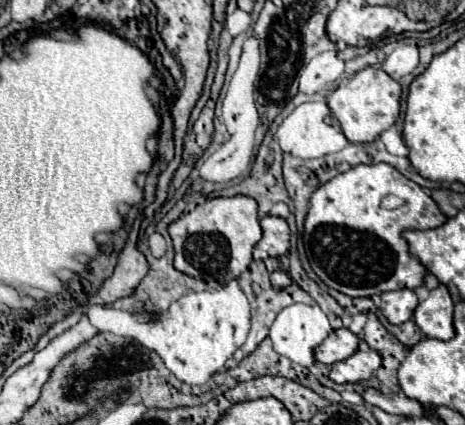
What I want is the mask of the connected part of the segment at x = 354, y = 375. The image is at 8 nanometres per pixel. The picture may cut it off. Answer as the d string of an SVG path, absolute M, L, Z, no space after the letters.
M361 347L345 361L333 363L329 377L335 383L361 383L367 381L381 365L381 355L375 349Z

